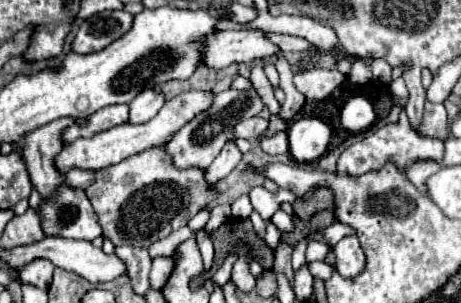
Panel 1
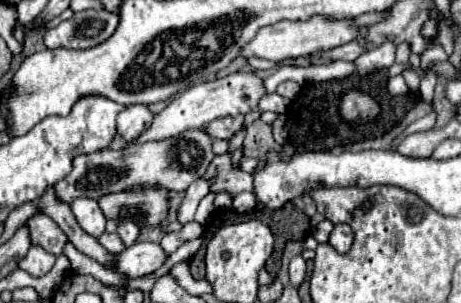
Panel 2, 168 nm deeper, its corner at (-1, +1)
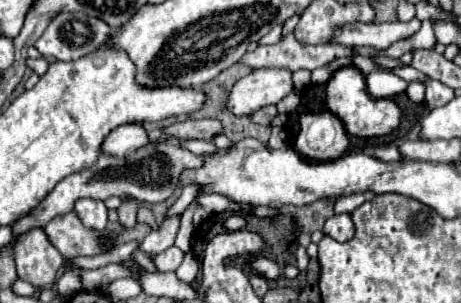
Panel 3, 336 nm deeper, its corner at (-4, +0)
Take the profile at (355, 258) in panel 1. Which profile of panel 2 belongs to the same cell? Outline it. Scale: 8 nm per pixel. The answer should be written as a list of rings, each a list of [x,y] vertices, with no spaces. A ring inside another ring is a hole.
[[[335,224],[333,230],[331,230],[331,236],[329,236],[329,244],[339,254],[345,254],[353,244],[353,232],[351,232],[349,224]]]

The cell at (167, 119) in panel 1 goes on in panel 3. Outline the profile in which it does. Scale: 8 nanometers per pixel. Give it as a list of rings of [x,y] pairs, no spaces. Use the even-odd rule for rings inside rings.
[[[254,69],[232,85],[224,107],[236,117],[252,115],[266,105],[276,105],[292,89],[292,73],[288,69]]]

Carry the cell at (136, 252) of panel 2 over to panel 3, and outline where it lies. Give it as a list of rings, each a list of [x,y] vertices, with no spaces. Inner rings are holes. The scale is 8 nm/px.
[[[168,247],[160,255],[150,255],[158,271],[176,271],[184,259],[184,253],[178,247]]]

